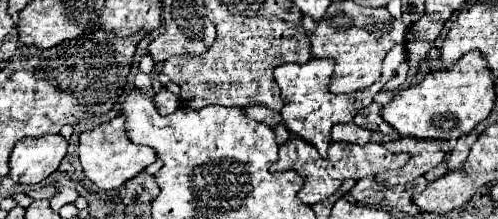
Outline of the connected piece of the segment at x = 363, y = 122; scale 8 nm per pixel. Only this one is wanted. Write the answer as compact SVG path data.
M373 102L367 108L363 108L363 112L359 112L353 118L353 122L357 126L367 128L367 130L377 130L377 132L383 132L383 134L393 134L395 130L387 122L383 122L383 118L379 116L379 110L381 110L381 106L377 102Z

